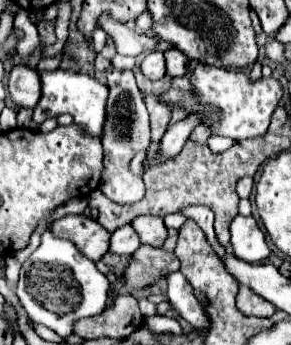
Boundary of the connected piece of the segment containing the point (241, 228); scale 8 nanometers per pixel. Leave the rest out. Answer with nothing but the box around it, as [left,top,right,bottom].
[231,215,269,263]

